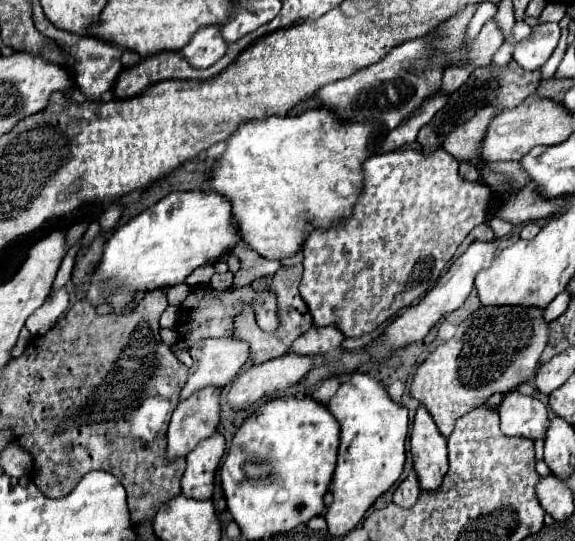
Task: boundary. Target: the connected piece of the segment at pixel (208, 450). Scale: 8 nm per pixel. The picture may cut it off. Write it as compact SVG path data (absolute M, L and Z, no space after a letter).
M213 434L197 444L187 456L187 468L181 478L181 494L195 500L209 500L213 494L215 470L225 454L225 438Z

